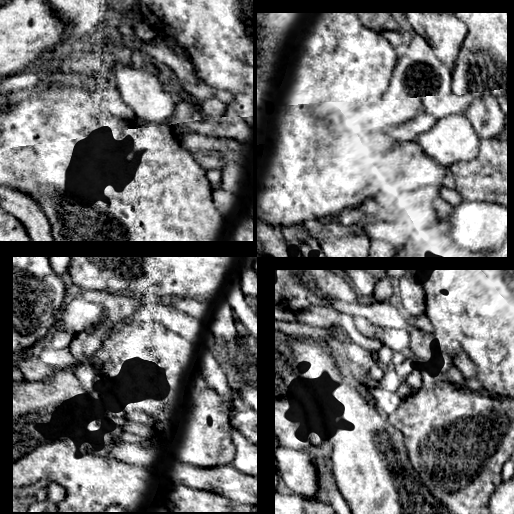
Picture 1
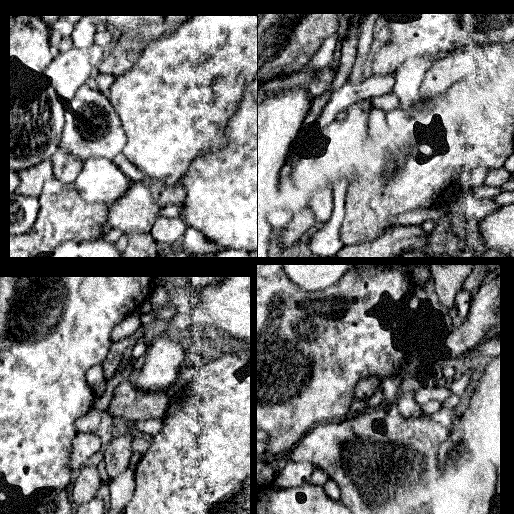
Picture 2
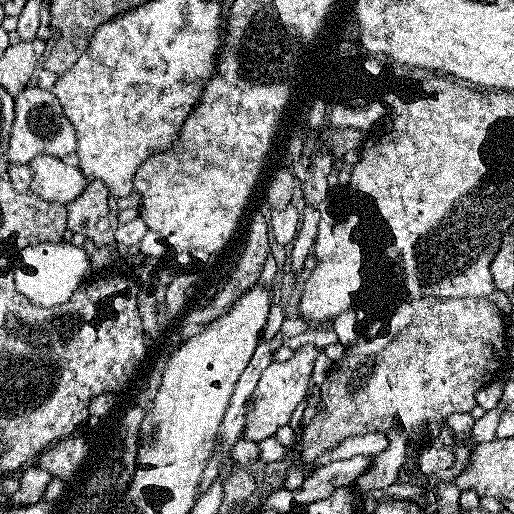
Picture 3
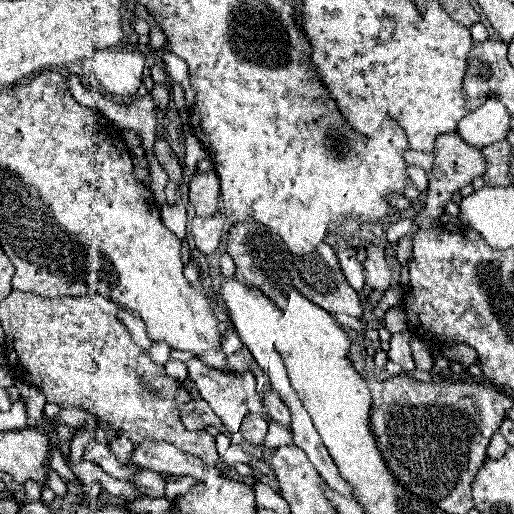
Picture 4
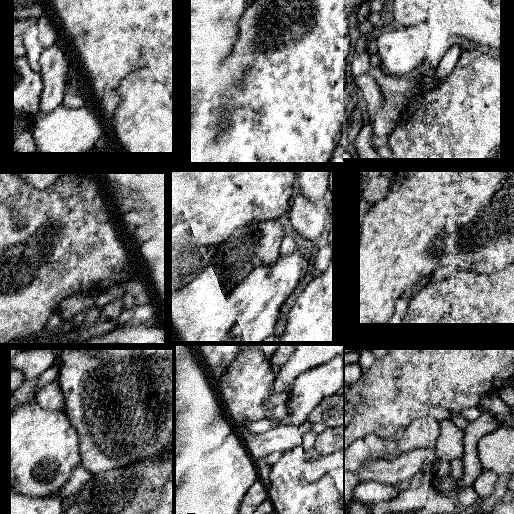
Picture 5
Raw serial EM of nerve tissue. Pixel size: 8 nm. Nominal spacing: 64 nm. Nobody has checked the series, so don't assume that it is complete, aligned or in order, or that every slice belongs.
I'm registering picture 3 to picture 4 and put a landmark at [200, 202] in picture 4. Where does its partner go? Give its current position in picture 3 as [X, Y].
[284, 185]

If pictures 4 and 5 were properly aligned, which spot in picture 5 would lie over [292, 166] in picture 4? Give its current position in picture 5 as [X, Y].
[255, 147]

